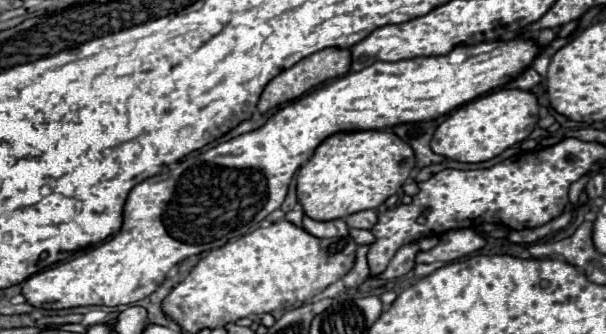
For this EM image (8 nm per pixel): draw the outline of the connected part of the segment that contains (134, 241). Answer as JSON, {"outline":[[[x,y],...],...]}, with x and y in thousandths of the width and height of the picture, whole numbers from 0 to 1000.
{"outline":[[[851,114],[851,120],[815,120],[792,126],[782,138],[756,132],[746,156],[729,168],[703,168],[657,186],[617,186],[594,216],[574,216],[571,228],[502,281],[488,305],[472,311],[446,359],[409,401],[366,425],[353,443],[323,449],[304,479],[290,485],[277,515],[251,527],[224,551],[205,617],[201,689],[182,719],[142,749],[135,766],[92,790],[66,820],[50,826],[36,850],[36,880],[56,922],[109,928],[125,916],[208,916],[248,886],[274,832],[277,808],[294,784],[356,749],[380,719],[389,719],[416,695],[449,629],[462,623],[472,593],[475,557],[488,509],[518,461],[518,449],[558,395],[597,395],[597,389],[637,389],[673,365],[706,365],[733,341],[743,341],[756,317],[779,305],[818,263],[835,257],[842,240],[858,228],[881,174],[894,156],[884,120]]]}

